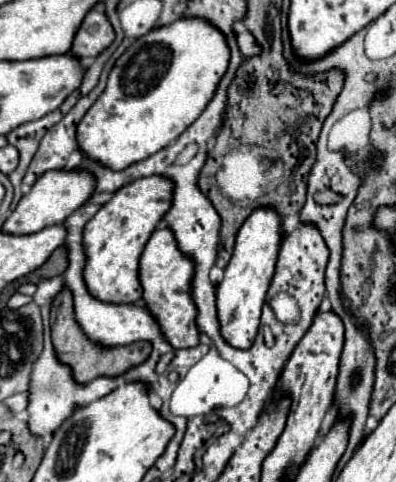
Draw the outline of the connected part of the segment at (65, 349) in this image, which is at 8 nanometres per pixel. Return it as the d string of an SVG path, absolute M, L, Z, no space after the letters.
M62 287L62 291L54 297L50 323L52 323L52 341L54 341L54 347L56 347L58 355L60 355L60 359L64 359L64 363L68 363L72 367L74 377L80 383L92 381L98 375L108 375L108 377L120 375L128 367L146 361L148 355L150 355L150 351L152 351L152 345L148 341L136 341L136 343L122 345L122 347L106 347L106 345L90 341L86 337L86 333L82 331L80 323L74 317L74 299L72 299L72 291L68 287Z

